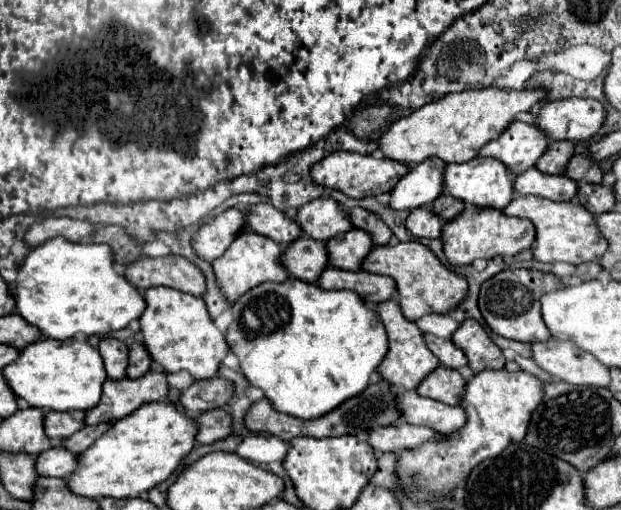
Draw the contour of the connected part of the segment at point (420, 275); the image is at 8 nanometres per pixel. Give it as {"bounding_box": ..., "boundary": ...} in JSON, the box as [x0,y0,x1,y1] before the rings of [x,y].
{"bounding_box":[362,241,468,321],"boundary":[[[418,241],[408,243],[392,243],[382,247],[372,247],[368,257],[362,263],[362,269],[368,273],[388,275],[396,283],[396,297],[402,309],[402,315],[408,321],[418,321],[422,315],[428,313],[448,313],[450,309],[458,307],[468,295],[468,283],[464,277],[448,271],[436,255],[428,247],[420,247]]]}

